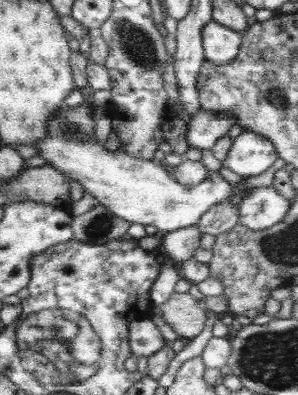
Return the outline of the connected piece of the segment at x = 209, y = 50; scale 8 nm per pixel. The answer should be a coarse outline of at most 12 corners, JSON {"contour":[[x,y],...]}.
{"contour":[[212,20],[202,29],[205,59],[230,63],[242,35]]}

